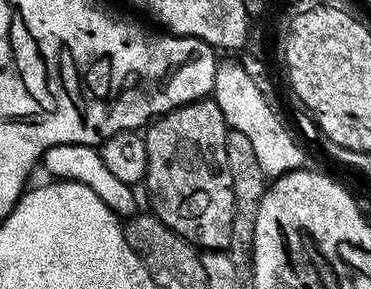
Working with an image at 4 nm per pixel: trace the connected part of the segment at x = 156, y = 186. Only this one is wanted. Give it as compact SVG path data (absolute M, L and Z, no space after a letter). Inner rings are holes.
M204 98L166 112L145 132L149 154L145 189L151 195L150 211L199 250L227 250L233 234L233 178L225 155L228 131L221 106L214 98Z

